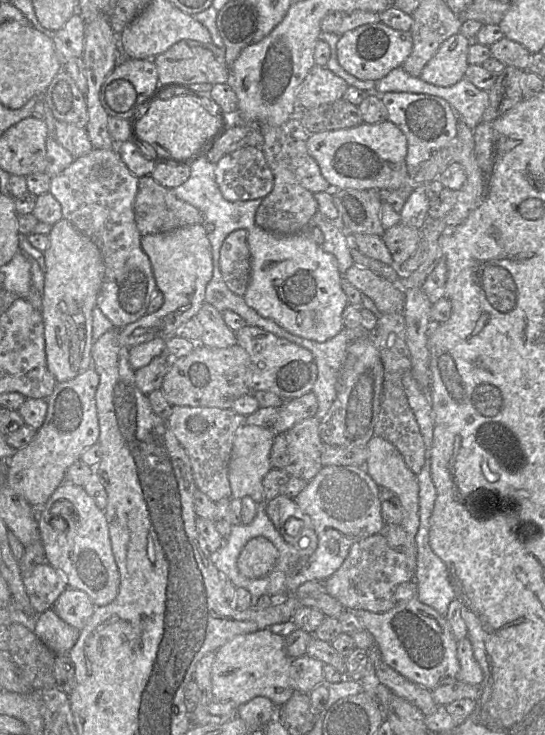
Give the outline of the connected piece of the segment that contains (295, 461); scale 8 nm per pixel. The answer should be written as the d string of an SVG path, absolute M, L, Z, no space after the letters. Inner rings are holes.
M313 416L298 422L285 433L288 464L283 470L291 477L309 482L323 467L319 425L320 420Z

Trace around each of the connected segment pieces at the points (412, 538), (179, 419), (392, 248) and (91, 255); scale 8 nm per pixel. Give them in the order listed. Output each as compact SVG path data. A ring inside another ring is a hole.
M374 436L367 444L368 459L365 470L372 480L381 488L397 495L404 508L404 518L401 526L408 536L407 551L402 553L407 557L407 563L413 571L417 566L416 534L419 528L419 485L417 476L406 466L399 451L387 440Z
M172 406L167 419L170 432L189 457L195 486L213 502L231 498L228 465L235 433L245 418L231 408Z
M399 223L386 229L382 240L391 253L394 265L399 266L416 251L420 241L420 230Z
M64 218L52 226L48 237L49 246L43 252L46 272L41 310L46 362L56 381L65 382L92 367L92 311L97 306L105 265L97 245Z

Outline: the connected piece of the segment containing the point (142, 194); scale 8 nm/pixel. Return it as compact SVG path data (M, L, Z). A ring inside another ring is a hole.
M151 175L138 178L138 189L133 204L136 226L142 236L169 232L187 225L202 224L202 212L193 205L177 198L172 190L160 185Z

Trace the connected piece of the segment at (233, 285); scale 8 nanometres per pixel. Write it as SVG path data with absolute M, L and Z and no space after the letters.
M248 230L231 232L220 249L220 270L228 288L239 296L246 293L251 276L251 254L247 243Z

